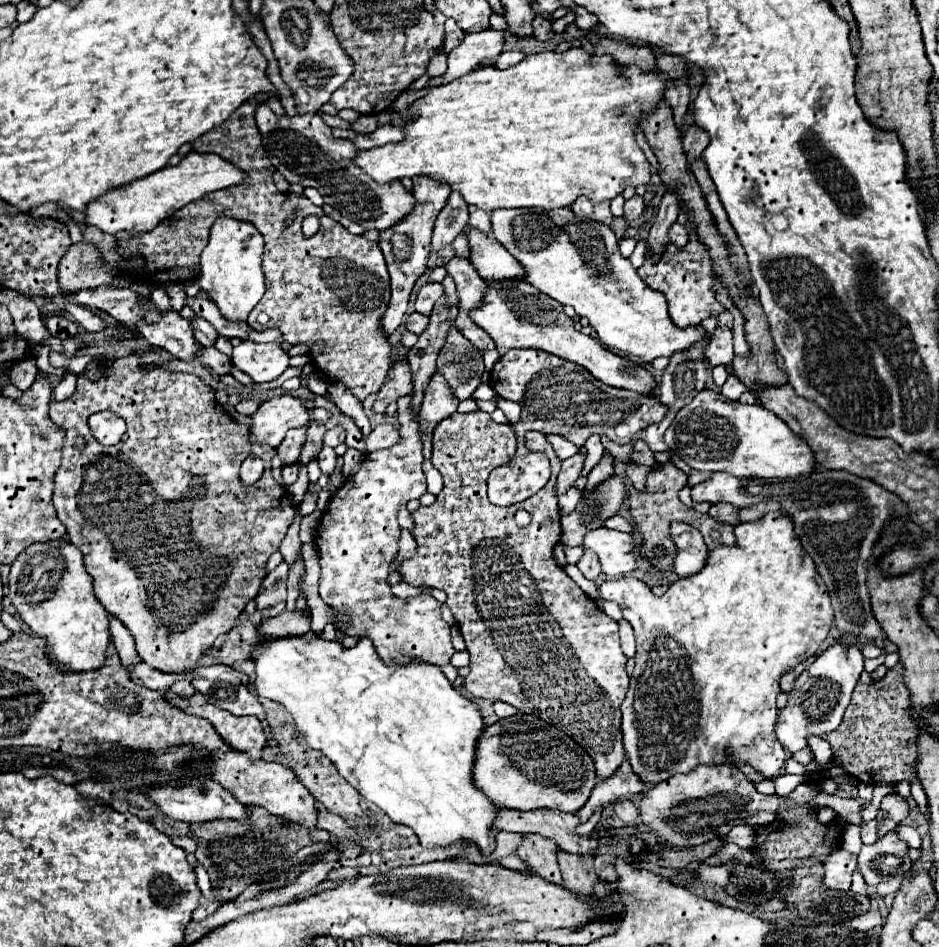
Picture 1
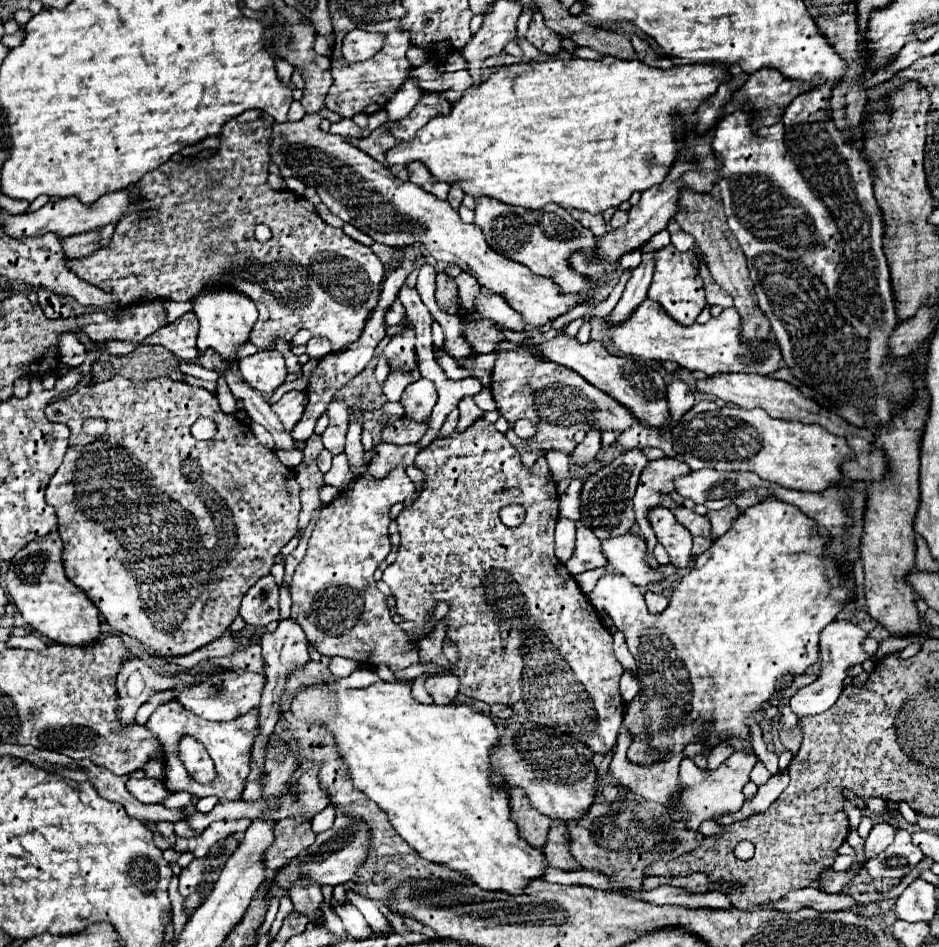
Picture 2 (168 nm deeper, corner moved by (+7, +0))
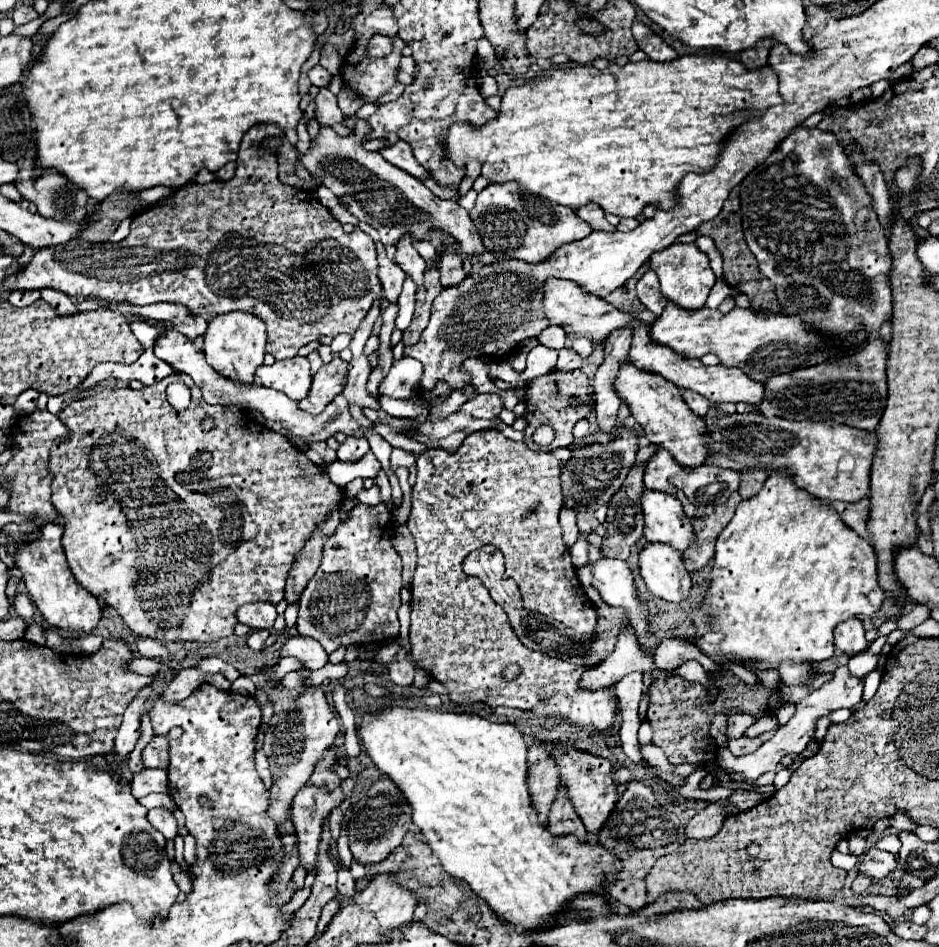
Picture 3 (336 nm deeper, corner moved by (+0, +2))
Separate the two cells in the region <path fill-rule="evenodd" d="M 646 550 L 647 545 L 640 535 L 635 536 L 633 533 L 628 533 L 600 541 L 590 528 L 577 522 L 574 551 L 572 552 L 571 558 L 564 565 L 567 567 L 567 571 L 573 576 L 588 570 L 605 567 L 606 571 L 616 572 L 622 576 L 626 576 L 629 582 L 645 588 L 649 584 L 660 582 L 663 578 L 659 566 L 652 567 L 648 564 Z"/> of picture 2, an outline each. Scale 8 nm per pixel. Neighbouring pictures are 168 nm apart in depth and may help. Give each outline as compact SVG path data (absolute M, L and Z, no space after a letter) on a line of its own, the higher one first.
M576 523L576 541L571 558L565 563L571 575L581 574L588 570L606 567L606 559L600 552L601 541L587 526Z
M633 533L606 538L600 544L600 552L606 559L606 571L626 576L629 582L645 588L662 580L660 567L652 567L646 559L647 545L642 536Z

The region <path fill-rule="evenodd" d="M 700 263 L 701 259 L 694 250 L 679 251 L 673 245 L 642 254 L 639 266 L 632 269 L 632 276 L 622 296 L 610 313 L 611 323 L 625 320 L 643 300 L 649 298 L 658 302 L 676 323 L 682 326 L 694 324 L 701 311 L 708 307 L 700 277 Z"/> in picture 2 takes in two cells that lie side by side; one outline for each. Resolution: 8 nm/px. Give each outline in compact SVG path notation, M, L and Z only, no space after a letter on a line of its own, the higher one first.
M675 246L661 248L655 255L655 272L647 292L647 298L658 302L667 315L682 326L691 326L697 316L708 307L705 301L703 281L700 277L701 259L694 250L679 251Z
M656 251L645 252L637 268L632 269L632 276L626 283L617 306L610 313L611 323L618 323L625 320L628 315L647 299L649 285L651 285L653 273L655 272Z

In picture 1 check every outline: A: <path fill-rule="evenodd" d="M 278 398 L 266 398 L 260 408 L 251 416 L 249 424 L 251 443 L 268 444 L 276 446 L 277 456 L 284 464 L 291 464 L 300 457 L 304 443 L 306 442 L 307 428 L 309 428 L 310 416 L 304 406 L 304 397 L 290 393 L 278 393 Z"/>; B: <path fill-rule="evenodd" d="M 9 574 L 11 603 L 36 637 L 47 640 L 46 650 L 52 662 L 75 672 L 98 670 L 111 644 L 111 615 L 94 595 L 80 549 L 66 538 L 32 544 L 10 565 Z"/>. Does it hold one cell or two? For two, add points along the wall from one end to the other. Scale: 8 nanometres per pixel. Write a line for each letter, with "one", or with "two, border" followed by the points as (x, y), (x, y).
A: two, border (308, 423), (291, 428), (276, 446)
B: one

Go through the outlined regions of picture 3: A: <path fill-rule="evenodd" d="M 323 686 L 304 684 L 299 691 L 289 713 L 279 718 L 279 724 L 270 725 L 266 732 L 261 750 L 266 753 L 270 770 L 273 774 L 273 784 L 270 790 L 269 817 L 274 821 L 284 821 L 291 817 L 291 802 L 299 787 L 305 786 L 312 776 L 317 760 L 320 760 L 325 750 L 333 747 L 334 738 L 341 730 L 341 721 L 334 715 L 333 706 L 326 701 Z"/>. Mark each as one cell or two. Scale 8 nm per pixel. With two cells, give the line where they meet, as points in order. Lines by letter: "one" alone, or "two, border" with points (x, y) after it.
A: one

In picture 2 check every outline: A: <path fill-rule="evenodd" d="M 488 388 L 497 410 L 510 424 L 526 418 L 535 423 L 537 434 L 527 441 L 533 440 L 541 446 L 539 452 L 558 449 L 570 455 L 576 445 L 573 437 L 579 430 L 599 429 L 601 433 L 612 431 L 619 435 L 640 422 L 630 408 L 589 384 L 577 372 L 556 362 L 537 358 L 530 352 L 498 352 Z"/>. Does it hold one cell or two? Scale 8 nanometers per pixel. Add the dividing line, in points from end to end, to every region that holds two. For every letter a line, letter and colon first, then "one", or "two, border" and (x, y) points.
A: one

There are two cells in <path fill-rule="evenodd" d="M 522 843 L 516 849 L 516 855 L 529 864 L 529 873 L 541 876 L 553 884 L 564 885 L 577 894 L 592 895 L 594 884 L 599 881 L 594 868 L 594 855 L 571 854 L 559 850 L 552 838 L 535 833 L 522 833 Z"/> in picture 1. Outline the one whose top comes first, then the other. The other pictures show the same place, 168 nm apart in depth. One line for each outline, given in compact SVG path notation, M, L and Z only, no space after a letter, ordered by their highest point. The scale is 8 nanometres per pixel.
M522 833L522 843L516 855L529 864L529 873L541 876L553 884L563 885L558 867L558 846L552 838L535 833Z
M557 852L558 867L565 888L577 894L592 895L594 884L599 881L594 868L594 855Z

